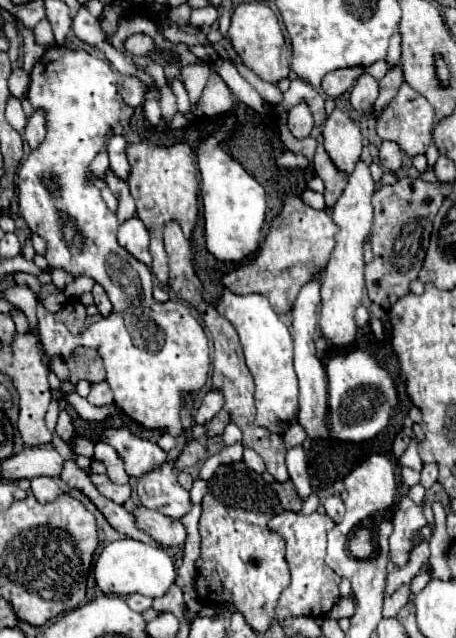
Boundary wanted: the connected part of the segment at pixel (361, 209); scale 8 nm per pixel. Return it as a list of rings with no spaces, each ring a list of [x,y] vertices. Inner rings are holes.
[[[364,161],[356,163],[354,173],[348,177],[348,185],[344,189],[344,193],[340,195],[338,203],[332,209],[332,219],[338,225],[338,233],[334,235],[336,239],[336,247],[330,255],[330,261],[324,269],[322,275],[322,311],[320,311],[320,327],[322,327],[322,335],[324,339],[334,345],[334,347],[350,347],[354,337],[356,337],[356,323],[354,323],[354,309],[360,305],[362,293],[364,293],[364,245],[366,239],[372,237],[372,219],[374,219],[374,211],[372,211],[372,195],[376,193],[376,183],[370,175],[370,167]]]

